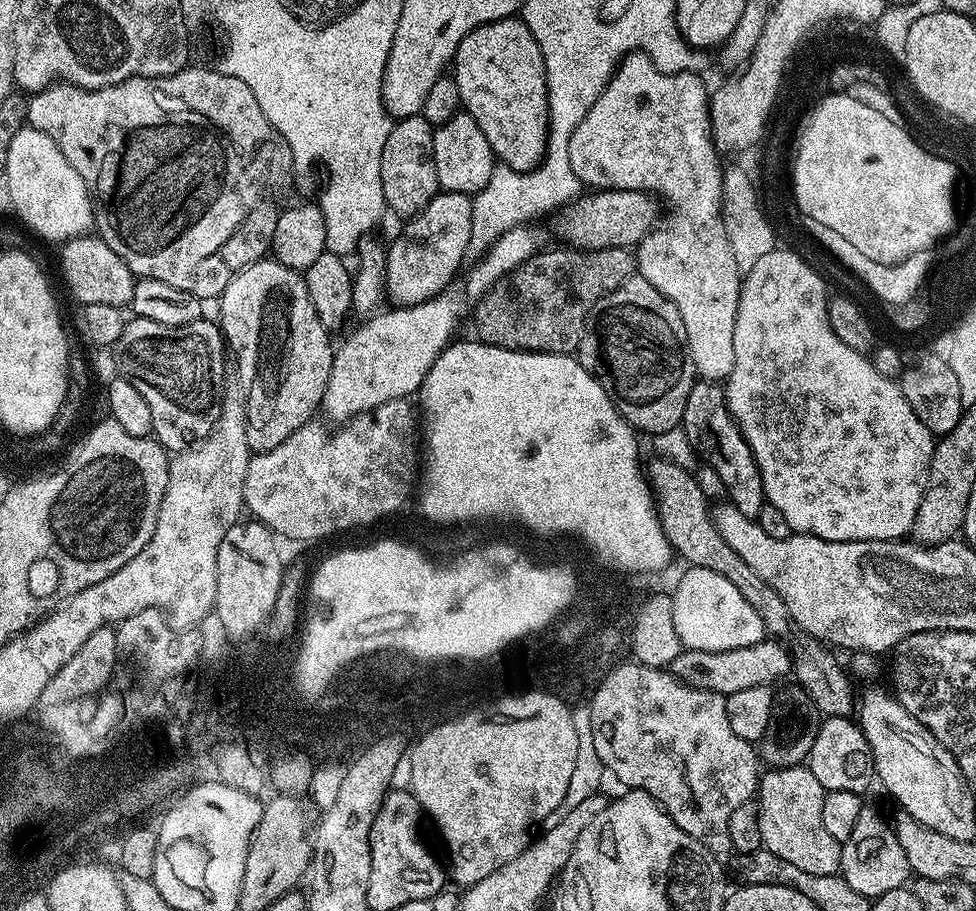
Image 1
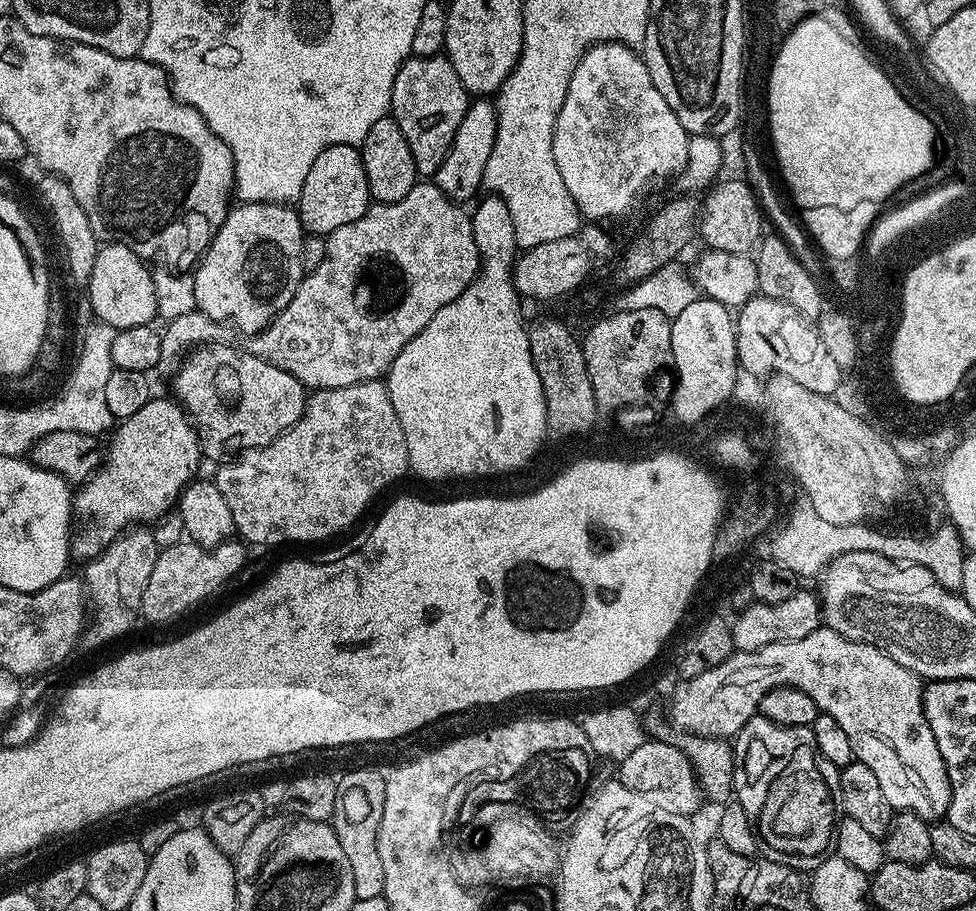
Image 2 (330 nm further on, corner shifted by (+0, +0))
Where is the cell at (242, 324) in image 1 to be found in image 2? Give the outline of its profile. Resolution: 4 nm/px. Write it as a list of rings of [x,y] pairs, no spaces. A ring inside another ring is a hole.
[[[237,203],[194,269],[197,309],[221,325],[233,324],[243,334],[261,332],[294,298],[306,275],[302,262],[305,235],[295,207]]]

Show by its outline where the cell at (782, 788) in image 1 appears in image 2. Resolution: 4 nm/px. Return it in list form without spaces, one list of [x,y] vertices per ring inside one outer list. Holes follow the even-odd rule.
[[[754,715],[734,737],[732,766],[734,800],[746,810],[756,831],[759,855],[801,870],[819,866],[834,848],[840,769],[826,762],[811,727],[782,726]]]

